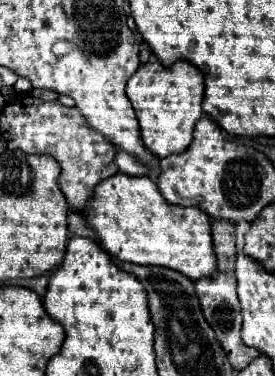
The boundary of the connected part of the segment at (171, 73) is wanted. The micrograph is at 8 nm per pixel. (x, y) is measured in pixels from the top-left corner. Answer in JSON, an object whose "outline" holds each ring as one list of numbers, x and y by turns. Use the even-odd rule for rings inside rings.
{"outline":[[149,62,137,68,137,72,127,82,127,96,139,122,143,146,151,154,155,154,157,158,165,158,189,148,195,124,203,116,203,92,203,74,187,62,175,62,171,68,165,68,159,62]]}

